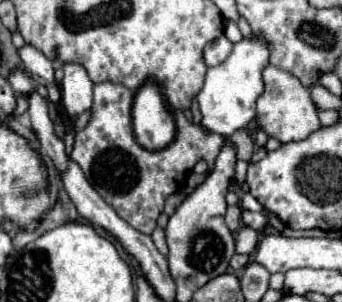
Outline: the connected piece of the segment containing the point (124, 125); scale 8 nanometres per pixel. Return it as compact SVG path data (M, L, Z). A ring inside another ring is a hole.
M97 83L93 85L93 107L91 121L83 131L77 131L71 159L83 169L91 187L137 231L151 235L157 227L157 217L163 213L165 199L179 191L193 171L195 163L205 159L209 169L215 165L215 157L219 149L231 141L237 151L237 159L249 161L253 155L253 141L247 129L239 129L229 137L215 135L203 131L199 125L185 119L183 111L173 109L173 117L177 123L177 137L161 151L143 149L133 137L131 125L131 105L135 93L125 85L117 83Z

